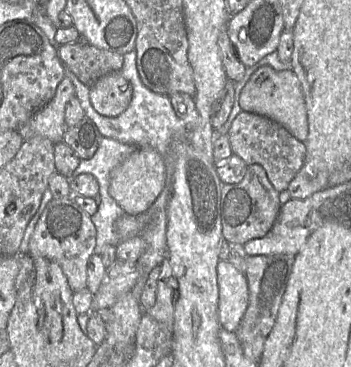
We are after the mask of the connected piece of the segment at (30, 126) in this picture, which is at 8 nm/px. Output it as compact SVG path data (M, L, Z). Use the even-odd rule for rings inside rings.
M67 77L57 86L54 97L19 130L23 139L42 136L57 144L63 140L67 128L64 120L66 104L75 95L75 88Z

